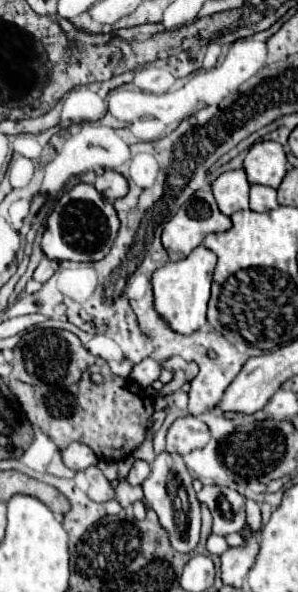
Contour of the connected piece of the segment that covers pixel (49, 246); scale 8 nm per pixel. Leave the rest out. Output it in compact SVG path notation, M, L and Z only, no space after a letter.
M79 183L71 191L65 191L57 201L53 213L47 219L47 229L41 239L41 249L49 259L55 261L101 261L119 231L117 211L103 195L95 191L93 185Z

